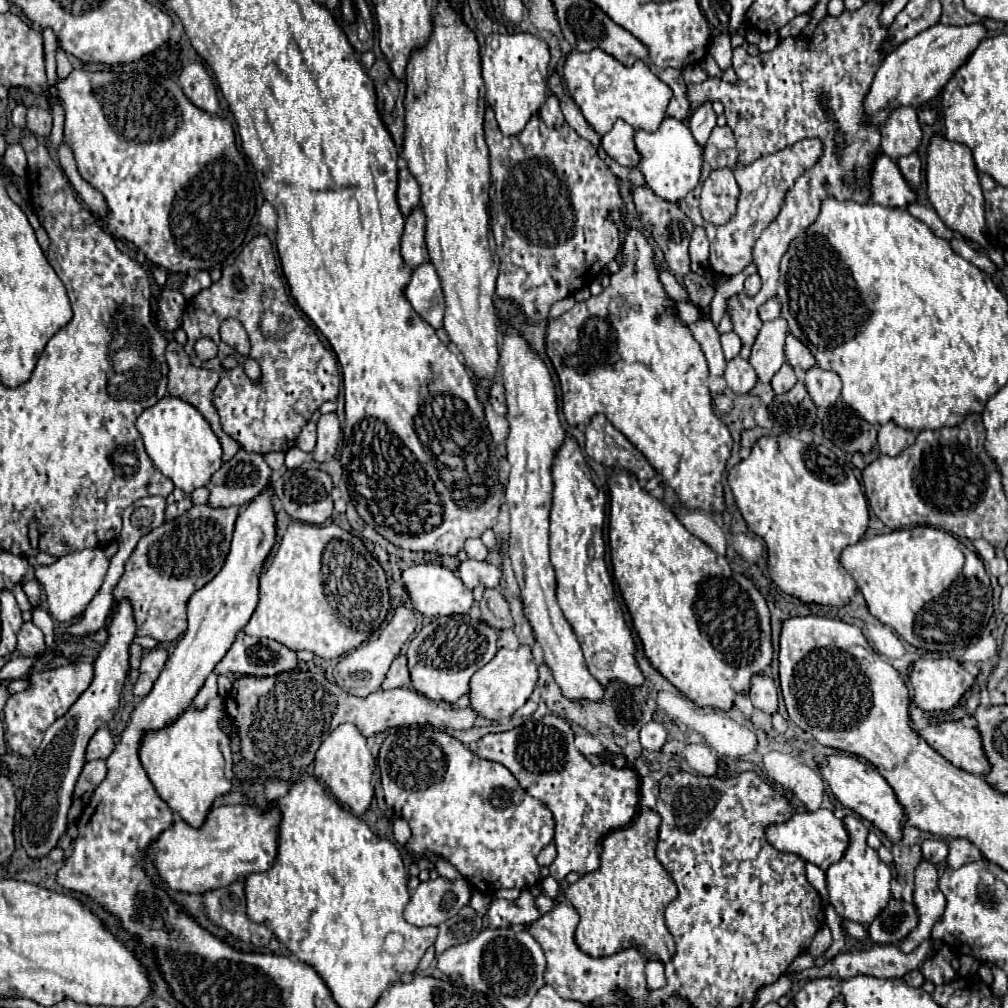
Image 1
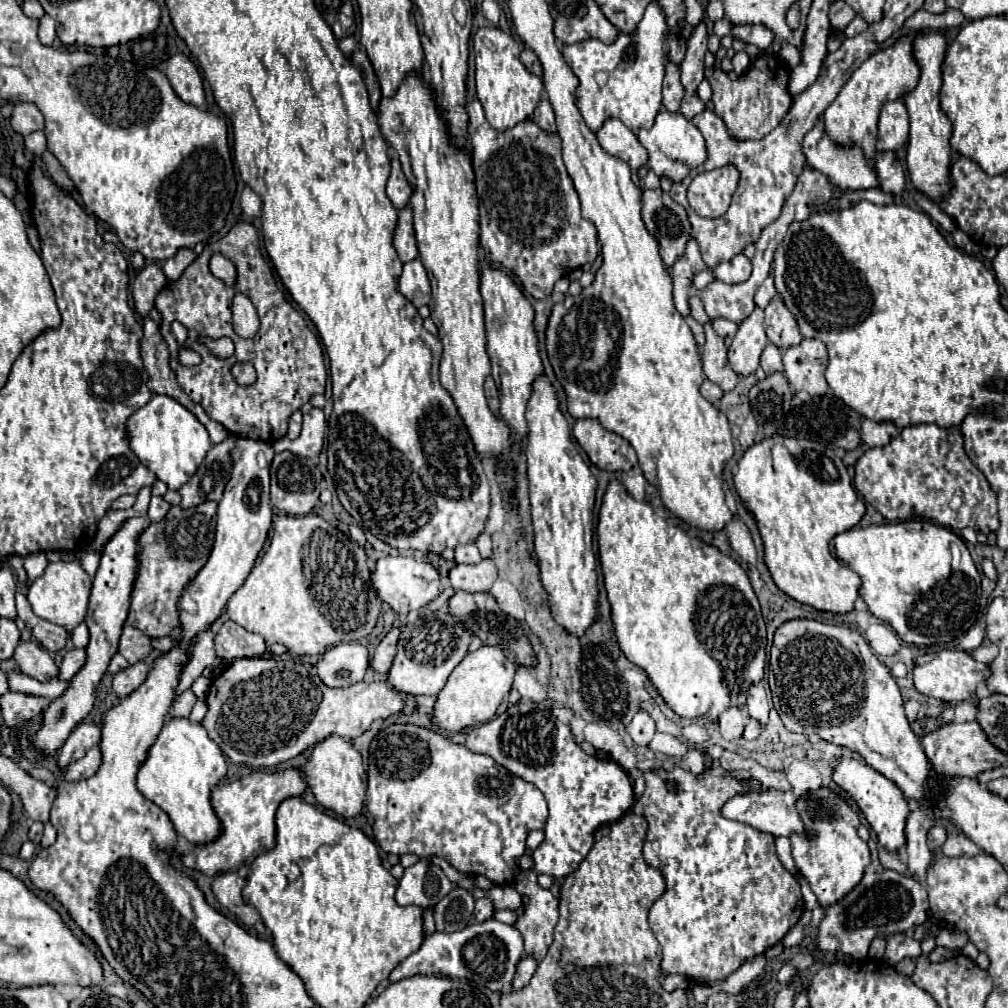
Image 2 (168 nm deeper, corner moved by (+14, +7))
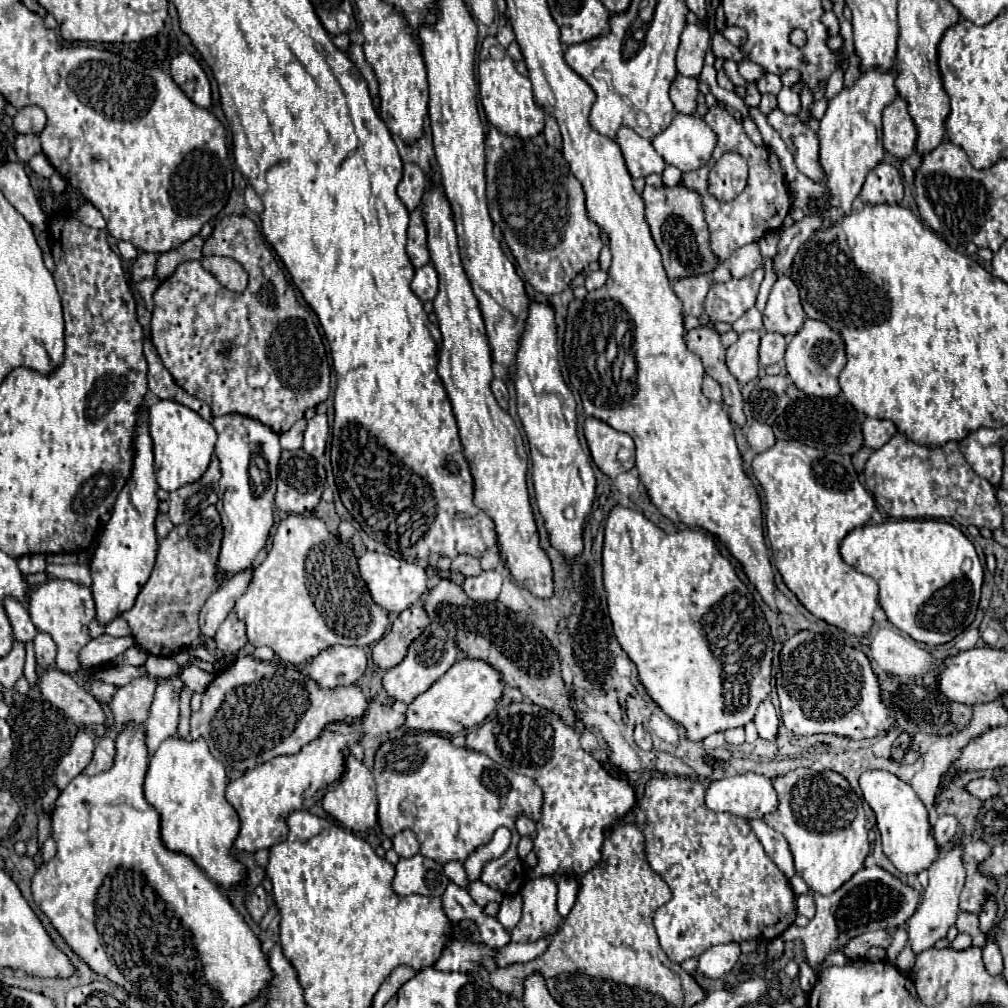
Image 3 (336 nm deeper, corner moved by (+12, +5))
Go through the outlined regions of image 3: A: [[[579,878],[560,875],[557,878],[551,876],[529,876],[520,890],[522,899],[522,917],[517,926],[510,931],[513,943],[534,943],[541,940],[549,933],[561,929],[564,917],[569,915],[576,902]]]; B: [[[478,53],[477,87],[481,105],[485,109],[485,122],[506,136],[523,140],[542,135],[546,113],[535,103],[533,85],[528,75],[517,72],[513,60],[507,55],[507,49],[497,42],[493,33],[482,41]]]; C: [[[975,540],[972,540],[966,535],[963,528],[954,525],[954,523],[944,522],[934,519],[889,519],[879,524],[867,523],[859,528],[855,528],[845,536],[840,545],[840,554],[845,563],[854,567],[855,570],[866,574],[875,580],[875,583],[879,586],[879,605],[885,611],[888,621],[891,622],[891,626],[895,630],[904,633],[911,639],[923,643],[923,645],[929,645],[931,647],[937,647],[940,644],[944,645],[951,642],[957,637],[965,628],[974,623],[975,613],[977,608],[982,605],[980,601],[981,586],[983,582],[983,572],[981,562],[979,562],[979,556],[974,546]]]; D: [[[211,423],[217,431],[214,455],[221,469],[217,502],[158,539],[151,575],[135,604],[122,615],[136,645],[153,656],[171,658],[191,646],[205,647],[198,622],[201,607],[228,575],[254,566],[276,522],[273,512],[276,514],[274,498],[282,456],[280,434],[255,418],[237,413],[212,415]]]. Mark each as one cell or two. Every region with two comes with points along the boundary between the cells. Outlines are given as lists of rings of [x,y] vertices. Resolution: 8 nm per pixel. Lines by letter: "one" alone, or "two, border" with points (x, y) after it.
A: two, border (557, 878), (555, 905), (563, 917)
B: one
C: one
D: two, border (215, 505), (222, 526), (217, 566), (227, 575)

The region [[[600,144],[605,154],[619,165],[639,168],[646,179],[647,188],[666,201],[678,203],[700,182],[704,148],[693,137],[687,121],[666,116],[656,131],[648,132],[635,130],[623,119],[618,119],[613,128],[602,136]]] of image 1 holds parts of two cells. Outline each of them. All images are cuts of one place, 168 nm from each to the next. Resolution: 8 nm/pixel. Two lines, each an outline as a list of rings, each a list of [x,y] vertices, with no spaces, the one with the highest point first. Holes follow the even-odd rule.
[[[666,116],[656,131],[635,130],[634,140],[637,151],[642,155],[636,168],[643,173],[647,188],[655,195],[666,201],[678,203],[699,184],[704,163],[704,148],[693,137],[687,121]]]
[[[618,119],[613,128],[602,136],[600,144],[605,154],[621,166],[636,167],[642,155],[635,145],[635,129],[633,126]]]

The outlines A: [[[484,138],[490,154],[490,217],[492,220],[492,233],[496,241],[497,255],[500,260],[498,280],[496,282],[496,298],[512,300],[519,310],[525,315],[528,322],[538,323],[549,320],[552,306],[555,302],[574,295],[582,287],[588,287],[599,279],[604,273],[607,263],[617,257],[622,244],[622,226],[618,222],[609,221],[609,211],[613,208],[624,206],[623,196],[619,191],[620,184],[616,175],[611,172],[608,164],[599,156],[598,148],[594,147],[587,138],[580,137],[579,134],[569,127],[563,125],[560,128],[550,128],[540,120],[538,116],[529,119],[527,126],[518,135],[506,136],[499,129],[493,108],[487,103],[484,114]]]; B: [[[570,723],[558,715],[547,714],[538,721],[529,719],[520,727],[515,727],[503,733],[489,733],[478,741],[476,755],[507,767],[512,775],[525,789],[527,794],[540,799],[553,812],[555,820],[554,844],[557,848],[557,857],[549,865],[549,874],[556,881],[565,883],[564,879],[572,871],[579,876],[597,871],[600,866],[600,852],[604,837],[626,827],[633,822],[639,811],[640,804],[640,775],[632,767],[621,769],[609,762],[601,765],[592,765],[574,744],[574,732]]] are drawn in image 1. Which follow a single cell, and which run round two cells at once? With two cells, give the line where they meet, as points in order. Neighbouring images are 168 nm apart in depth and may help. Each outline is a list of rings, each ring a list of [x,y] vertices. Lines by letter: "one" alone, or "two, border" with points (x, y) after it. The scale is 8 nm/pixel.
A: one
B: one

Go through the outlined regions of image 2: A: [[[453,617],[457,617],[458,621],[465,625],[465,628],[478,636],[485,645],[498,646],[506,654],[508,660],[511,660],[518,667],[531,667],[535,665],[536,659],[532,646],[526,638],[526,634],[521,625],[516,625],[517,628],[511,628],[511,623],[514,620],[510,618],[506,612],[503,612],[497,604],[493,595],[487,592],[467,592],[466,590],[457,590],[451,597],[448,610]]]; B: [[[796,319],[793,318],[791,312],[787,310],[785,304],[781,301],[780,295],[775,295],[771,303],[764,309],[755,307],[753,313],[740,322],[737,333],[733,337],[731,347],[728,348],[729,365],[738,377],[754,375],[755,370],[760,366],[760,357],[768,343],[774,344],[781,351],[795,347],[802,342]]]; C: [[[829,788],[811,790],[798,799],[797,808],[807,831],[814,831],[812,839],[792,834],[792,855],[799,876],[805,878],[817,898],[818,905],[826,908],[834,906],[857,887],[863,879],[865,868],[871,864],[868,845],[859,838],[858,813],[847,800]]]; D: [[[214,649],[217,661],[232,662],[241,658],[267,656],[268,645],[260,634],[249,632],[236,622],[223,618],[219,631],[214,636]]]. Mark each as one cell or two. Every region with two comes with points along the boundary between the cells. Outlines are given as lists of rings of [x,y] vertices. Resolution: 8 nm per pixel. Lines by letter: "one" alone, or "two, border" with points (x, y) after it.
A: one
B: two, border (764, 309), (763, 323), (768, 342)
C: one
D: one

